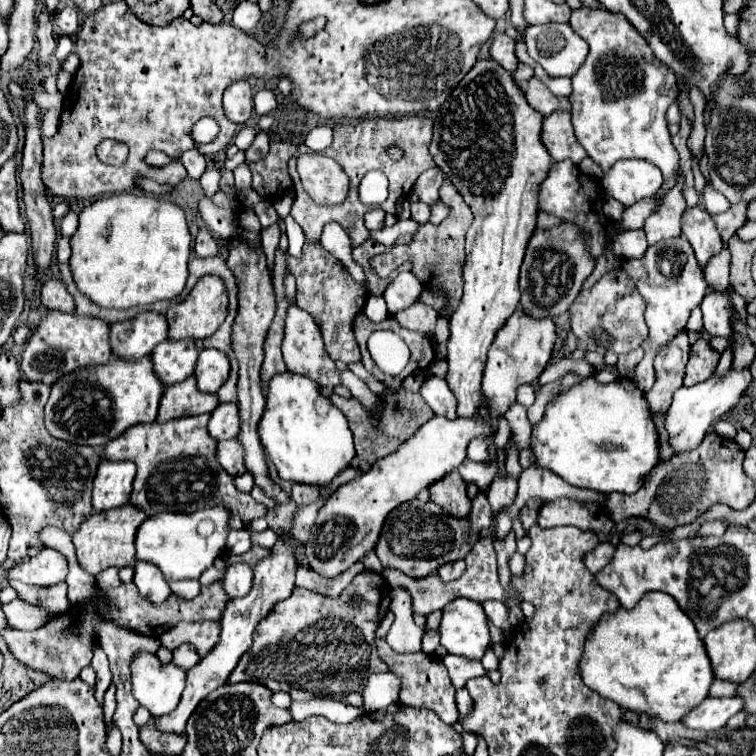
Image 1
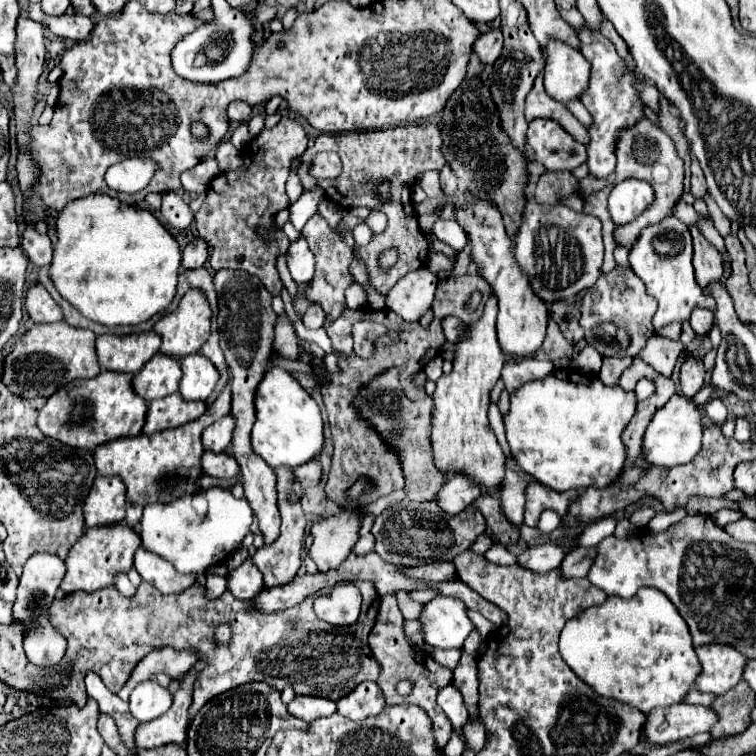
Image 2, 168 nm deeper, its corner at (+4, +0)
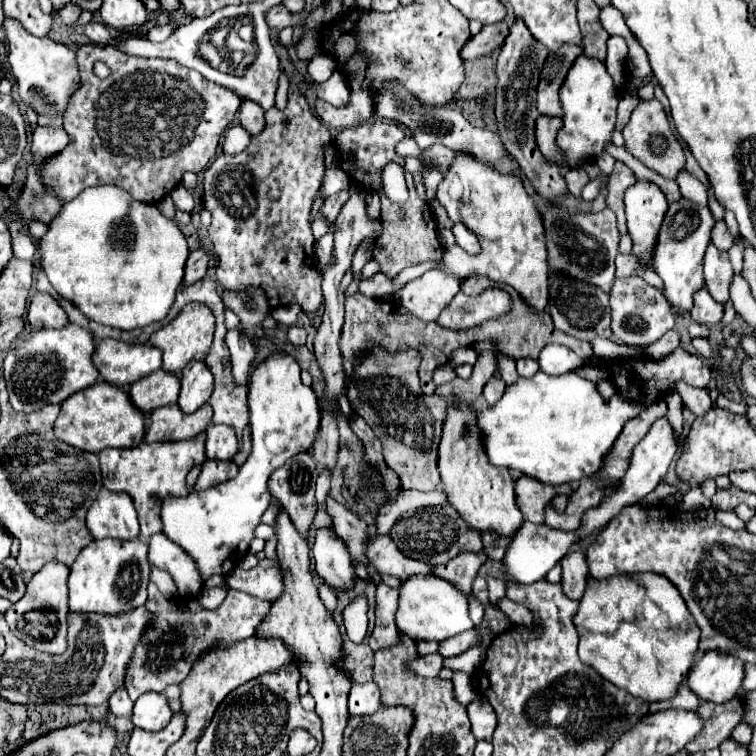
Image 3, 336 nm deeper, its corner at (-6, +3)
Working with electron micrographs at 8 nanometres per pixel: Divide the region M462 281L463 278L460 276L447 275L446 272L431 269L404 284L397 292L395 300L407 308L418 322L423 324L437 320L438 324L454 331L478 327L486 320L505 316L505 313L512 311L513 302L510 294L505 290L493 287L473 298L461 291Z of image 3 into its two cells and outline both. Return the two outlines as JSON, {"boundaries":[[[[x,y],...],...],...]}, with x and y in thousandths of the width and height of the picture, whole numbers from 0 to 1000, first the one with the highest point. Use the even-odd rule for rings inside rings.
{"boundaries":[[[[570,356],[534,376],[525,386],[522,397],[538,407],[553,426],[573,426],[598,401],[606,385],[610,385],[611,372],[608,365]]],[[[660,380],[644,382],[627,394],[606,385],[598,401],[581,415],[578,426],[595,437],[620,437],[643,423],[668,418],[677,407],[675,389]]]]}

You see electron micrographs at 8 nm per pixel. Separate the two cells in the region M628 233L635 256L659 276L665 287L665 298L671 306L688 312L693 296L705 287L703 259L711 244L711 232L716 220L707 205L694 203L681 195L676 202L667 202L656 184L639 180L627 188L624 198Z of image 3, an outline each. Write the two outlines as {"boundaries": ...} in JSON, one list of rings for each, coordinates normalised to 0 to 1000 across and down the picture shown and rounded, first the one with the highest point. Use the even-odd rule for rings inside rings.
{"boundaries":[[[[845,238],[829,249],[825,269],[829,303],[837,323],[835,336],[858,351],[885,274],[881,258],[868,243]]],[[[905,258],[894,267],[885,269],[858,353],[878,374],[878,392],[888,405],[910,413],[915,407],[919,388],[933,380],[930,343],[940,323],[940,307],[947,294],[935,271],[918,269]]]]}

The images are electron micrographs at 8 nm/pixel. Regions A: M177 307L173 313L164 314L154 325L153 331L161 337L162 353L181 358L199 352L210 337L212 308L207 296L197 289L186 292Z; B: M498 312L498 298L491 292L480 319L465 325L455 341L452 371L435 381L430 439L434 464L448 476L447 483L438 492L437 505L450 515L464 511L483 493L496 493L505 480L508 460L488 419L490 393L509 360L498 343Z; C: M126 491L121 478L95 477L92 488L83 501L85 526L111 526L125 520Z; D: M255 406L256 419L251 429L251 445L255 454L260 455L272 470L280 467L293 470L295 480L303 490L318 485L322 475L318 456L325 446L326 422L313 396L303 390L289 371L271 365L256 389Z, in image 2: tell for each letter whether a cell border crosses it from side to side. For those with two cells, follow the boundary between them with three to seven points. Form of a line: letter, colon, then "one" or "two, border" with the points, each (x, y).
A: one
B: two, border (447, 473), (465, 473), (484, 492)
C: one
D: two, border (317, 458), (313, 458), (293, 470)

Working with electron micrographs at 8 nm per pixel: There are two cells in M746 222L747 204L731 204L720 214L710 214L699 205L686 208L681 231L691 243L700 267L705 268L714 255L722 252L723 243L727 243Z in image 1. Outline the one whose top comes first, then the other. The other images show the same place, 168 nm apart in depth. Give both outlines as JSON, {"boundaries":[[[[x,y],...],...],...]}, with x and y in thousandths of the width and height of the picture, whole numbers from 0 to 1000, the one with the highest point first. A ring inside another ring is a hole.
{"boundaries":[[[[967,270],[962,279],[952,283],[940,283],[947,304],[951,306],[956,321],[974,310],[974,304],[988,294],[988,270]]],[[[929,271],[907,275],[902,287],[901,306],[914,321],[926,353],[933,354],[939,343],[958,328],[940,283]]]]}

